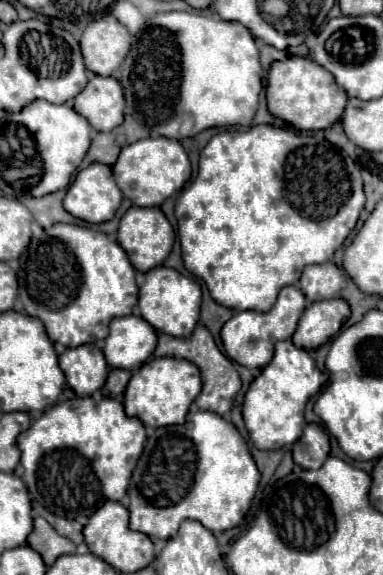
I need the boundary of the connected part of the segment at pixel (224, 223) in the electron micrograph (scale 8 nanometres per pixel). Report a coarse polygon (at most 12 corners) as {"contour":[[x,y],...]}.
{"contour":[[218,134],[174,214],[184,266],[268,312],[364,208],[316,136]]}

